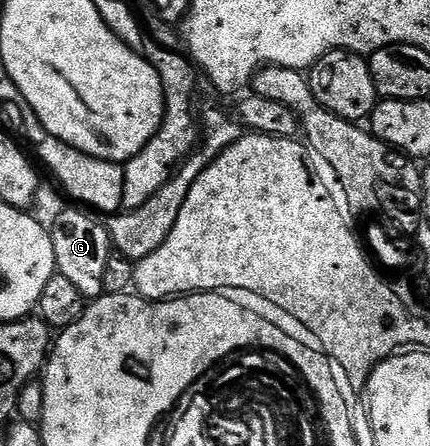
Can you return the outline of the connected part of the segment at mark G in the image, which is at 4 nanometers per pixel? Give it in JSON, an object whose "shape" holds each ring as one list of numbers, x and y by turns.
{"shape":[[67,207,49,230,53,239,55,267,58,273,65,275,65,279,77,286,83,298,94,299,103,296,105,292,103,284,107,281,107,264,113,258,113,246,106,224,102,220,94,221,90,212,75,208]]}

